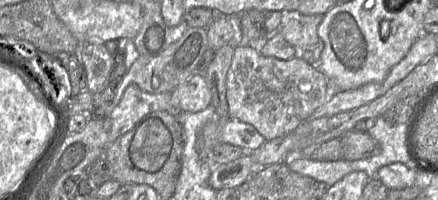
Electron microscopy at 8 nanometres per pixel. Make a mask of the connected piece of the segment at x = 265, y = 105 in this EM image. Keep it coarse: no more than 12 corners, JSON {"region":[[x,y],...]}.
{"region":[[235,45],[228,118],[266,140],[325,104],[331,85],[299,54]]}

